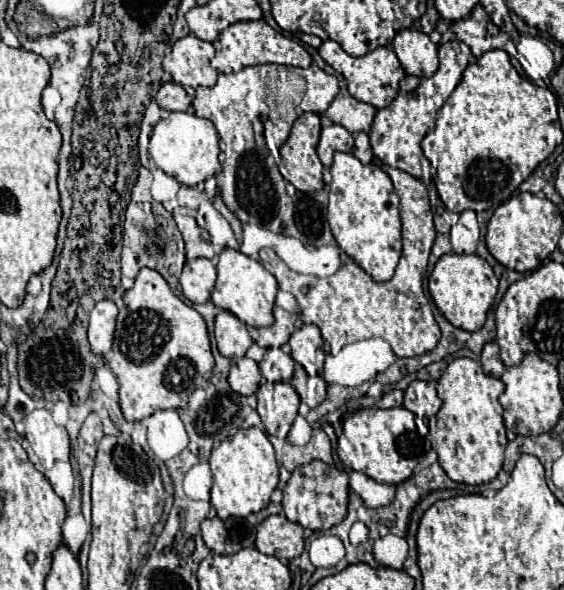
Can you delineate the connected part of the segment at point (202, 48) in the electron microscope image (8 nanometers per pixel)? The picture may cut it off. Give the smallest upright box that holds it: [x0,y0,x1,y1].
[162,34,218,86]

